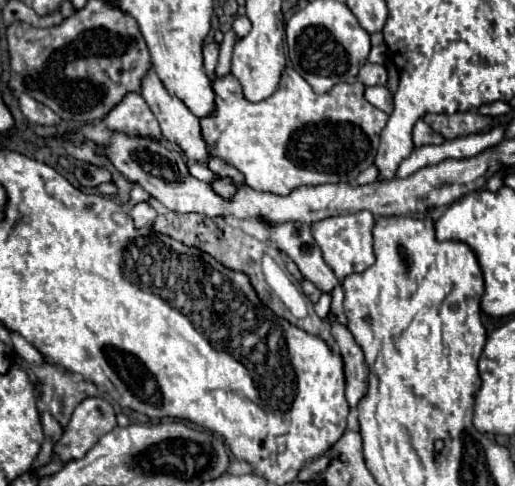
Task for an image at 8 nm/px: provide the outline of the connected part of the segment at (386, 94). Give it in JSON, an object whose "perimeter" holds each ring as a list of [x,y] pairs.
{"perimeter":[[[367,87],[365,89],[365,97],[371,105],[375,105],[377,109],[381,109],[383,113],[391,113],[393,111],[393,95],[387,87]]]}

